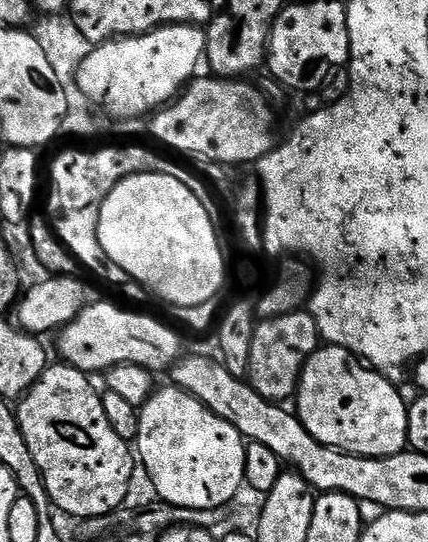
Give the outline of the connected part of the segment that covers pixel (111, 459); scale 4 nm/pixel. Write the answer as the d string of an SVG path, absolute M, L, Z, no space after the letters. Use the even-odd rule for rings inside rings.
M47 366L46 371L17 404L18 424L24 433L24 441L28 441L32 457L36 457L36 465L44 477L50 500L59 512L62 510L66 515L75 515L78 521L110 515L126 502L130 482L136 475L136 455L131 444L119 437L116 429L112 429L108 413L104 413L102 395L90 384L91 376L72 366L61 366Z

